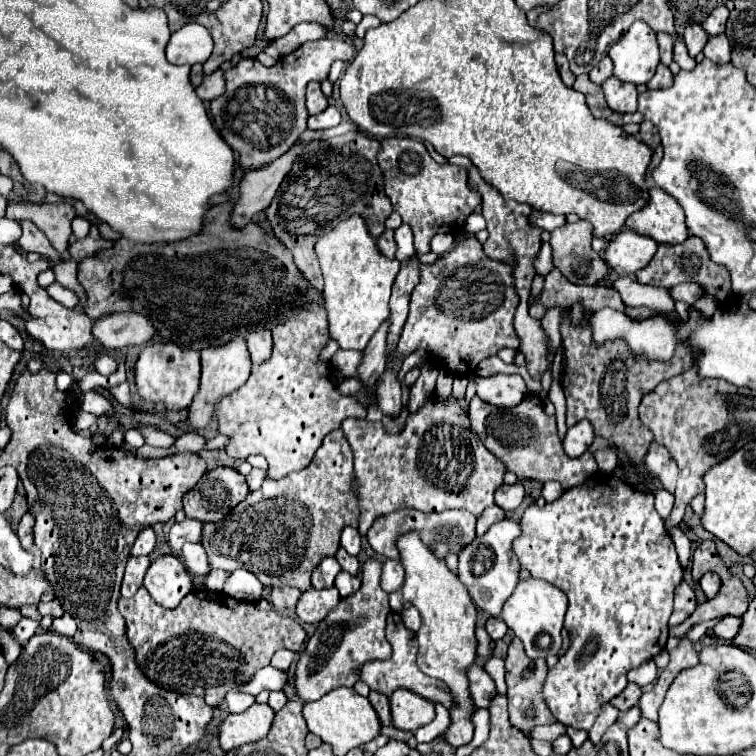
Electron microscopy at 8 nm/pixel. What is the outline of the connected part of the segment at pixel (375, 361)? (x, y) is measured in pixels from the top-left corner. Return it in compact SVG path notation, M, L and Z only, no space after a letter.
M387 320L379 328L379 332L375 332L371 342L363 350L365 358L363 358L363 364L359 366L359 378L365 382L365 386L369 390L375 386L377 378L383 374L383 370L387 366L387 334L389 334L389 326L391 326L391 322Z

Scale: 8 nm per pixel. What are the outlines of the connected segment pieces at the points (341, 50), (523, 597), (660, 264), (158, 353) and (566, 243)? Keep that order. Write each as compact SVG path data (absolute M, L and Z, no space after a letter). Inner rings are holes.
M323 36L305 42L295 52L267 68L257 58L243 56L237 66L225 70L227 90L211 102L211 118L223 140L237 152L243 168L261 168L283 156L307 130L309 112L305 106L305 88L311 80L325 80L335 60L349 62L355 48L337 36Z
M529 578L517 584L515 592L509 596L507 604L503 606L501 620L505 620L507 626L513 628L513 632L523 640L527 656L547 656L547 654L559 654L561 650L561 628L563 628L565 612L567 612L567 596L557 586L547 584L543 580ZM541 632L547 632L553 638L553 644L549 646L549 650L539 650L535 646L535 638Z
M689 236L683 244L673 244L673 246L671 244L659 244L653 260L645 268L635 272L635 278L641 284L665 286L665 288L677 286L681 282L695 280L695 282L699 282L705 288L705 294L713 294L713 296L719 298L719 306L721 308L735 306L735 300L729 300L733 296L731 294L731 282L729 282L729 270L725 266L717 264L717 262L711 262L705 242L701 238L697 238L697 236Z
M151 344L145 346L137 364L135 364L135 382L139 388L139 396L143 400L141 406L155 406L159 400L167 404L171 410L183 410L189 406L193 396L199 390L201 378L200 353L190 348L182 349L175 344Z
M585 220L551 232L553 264L573 284L597 284L609 272L605 260L591 248L593 226Z

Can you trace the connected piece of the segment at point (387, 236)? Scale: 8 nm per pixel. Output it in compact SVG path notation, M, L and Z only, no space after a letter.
M385 230L385 232L379 236L377 244L379 244L379 250L381 250L387 258L395 258L397 242L395 242L395 238L393 238L393 230Z

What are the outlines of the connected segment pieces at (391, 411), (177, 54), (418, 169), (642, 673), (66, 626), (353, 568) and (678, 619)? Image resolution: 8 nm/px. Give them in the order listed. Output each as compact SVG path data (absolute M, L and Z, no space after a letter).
M389 366L377 382L377 402L379 402L379 408L385 416L397 418L401 414L401 408L403 408L403 404L401 404L401 384L397 382L395 370L391 370Z
M187 24L171 34L167 44L167 60L173 64L205 62L213 52L213 36L201 24Z
M397 136L385 138L381 142L383 142L383 148L381 148L377 160L379 160L379 166L385 176L385 192L393 204L393 210L397 210L401 214L403 222L411 226L413 236L415 236L415 250L419 254L425 254L425 252L429 252L429 242L435 234L453 234L463 228L465 218L481 204L481 196L479 196L479 192L469 188L465 168L459 168L453 164L437 164L429 156L423 142L419 142L415 138L397 138Z
M649 660L649 662L645 662L645 664L641 664L639 668L635 668L635 670L631 670L629 674L627 674L627 678L629 678L629 682L635 682L637 686L645 686L645 684L649 684L649 682L655 682L657 680L657 666L655 666L655 662L653 660Z
M63 614L61 618L55 618L53 620L53 630L57 634L63 634L67 638L73 638L75 632L77 632L77 624L75 624L75 620L69 614Z
M339 548L339 552L335 554L335 558L337 558L337 562L341 564L341 568L343 568L347 574L351 574L351 576L357 576L357 574L359 574L359 562L357 562L357 558L349 556L345 548Z
M683 582L683 584L675 590L675 610L673 610L673 614L671 614L669 628L683 624L683 622L693 614L695 606L697 606L697 602L695 602L695 592L693 592L693 588L691 588L687 582Z

